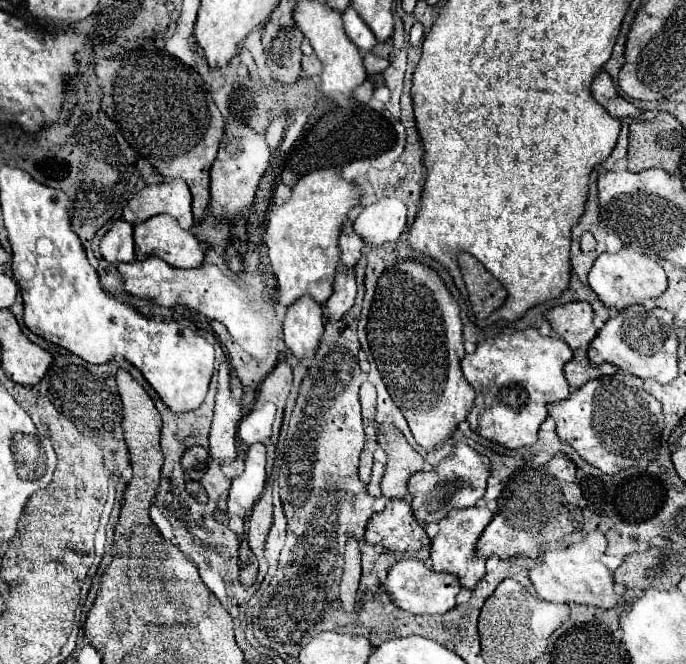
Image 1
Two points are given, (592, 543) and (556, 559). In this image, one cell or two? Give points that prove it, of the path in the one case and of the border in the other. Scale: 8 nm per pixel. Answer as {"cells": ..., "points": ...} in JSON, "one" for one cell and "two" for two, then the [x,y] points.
{"cells":"one","points":[[574,554]]}

